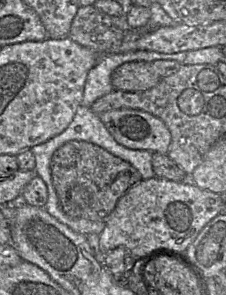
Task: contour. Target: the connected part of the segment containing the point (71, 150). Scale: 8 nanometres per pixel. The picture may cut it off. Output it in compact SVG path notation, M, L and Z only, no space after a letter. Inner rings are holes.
M72 140L59 147L51 159L51 178L62 211L73 219L106 222L118 200L142 180L129 162L86 141Z

